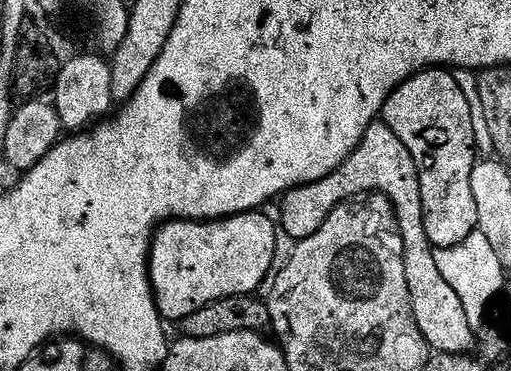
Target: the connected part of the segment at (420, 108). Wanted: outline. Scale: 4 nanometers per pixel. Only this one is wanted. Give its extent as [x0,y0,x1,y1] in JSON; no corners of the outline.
[380,67,479,248]

